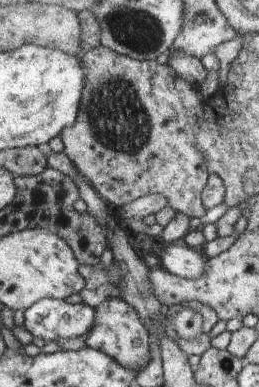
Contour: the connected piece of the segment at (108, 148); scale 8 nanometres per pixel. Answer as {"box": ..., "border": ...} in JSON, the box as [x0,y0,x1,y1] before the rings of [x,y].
{"box":[60,46,211,217],"border":[[[103,46],[100,49],[96,49],[96,51],[85,51],[80,61],[85,73],[85,86],[79,114],[75,124],[72,127],[66,127],[60,135],[64,140],[65,152],[79,169],[80,175],[87,177],[88,181],[99,191],[100,195],[108,201],[115,211],[122,209],[126,204],[132,203],[142,196],[162,194],[169,199],[169,205],[176,212],[188,214],[190,217],[204,217],[207,207],[203,202],[203,191],[206,189],[211,173],[206,163],[205,153],[200,149],[197,139],[200,129],[199,117],[201,116],[203,99],[200,99],[198,93],[190,87],[191,83],[182,79],[182,77],[166,64],[158,64],[155,60],[135,60],[127,55],[115,53]]]}

